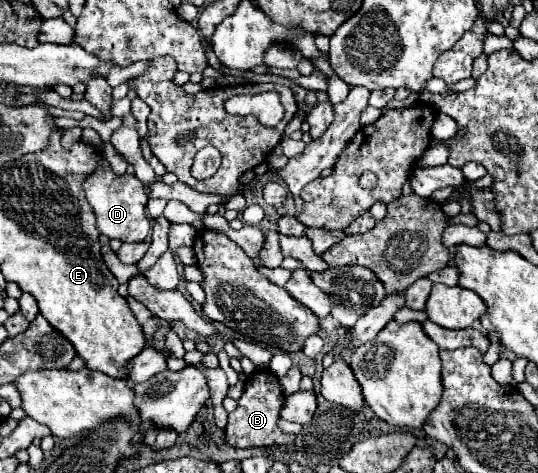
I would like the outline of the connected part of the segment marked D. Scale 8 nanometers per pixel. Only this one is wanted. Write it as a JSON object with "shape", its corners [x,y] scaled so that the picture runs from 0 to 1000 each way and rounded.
{"shape":[[[186,330],[186,359],[178,359],[160,385],[156,385],[160,419],[178,452],[178,482],[186,495],[201,503],[216,503],[223,512],[268,512],[279,490],[279,465],[271,457],[271,427],[275,414],[268,406],[268,393],[253,372],[212,372],[201,342]]]}

